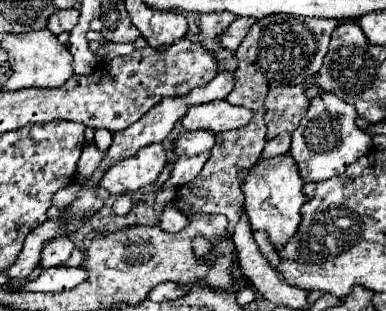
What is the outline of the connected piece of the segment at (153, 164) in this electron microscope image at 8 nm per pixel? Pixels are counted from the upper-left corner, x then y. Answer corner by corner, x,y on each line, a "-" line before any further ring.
162,144
140,148
134,156
112,164
100,178
100,186
114,196
140,190
156,182
160,170
166,164
166,150

